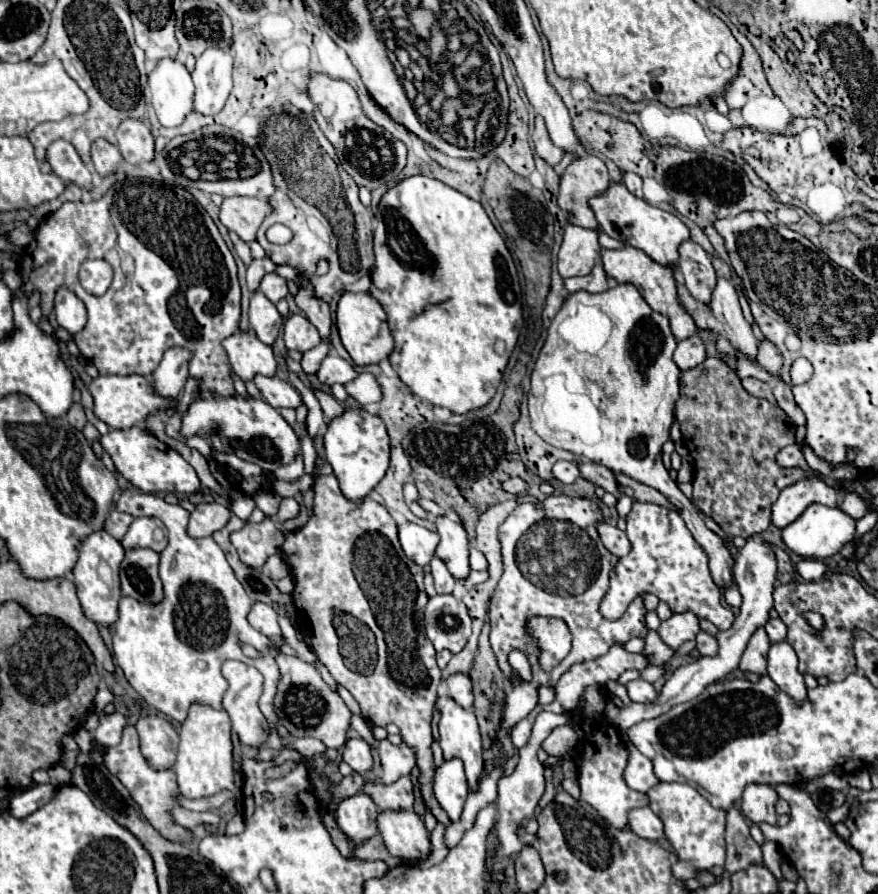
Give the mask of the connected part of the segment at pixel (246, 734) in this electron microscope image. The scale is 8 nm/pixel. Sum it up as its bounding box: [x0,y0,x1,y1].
[222,661,268,749]

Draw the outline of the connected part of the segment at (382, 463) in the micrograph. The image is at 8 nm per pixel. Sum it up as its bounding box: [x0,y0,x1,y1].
[324,409,390,503]

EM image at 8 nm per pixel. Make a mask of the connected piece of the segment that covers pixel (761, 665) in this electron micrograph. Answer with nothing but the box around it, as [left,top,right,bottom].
[740,627,770,675]

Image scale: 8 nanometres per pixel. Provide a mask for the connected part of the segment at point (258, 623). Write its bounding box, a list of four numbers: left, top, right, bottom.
[248,603,280,637]

